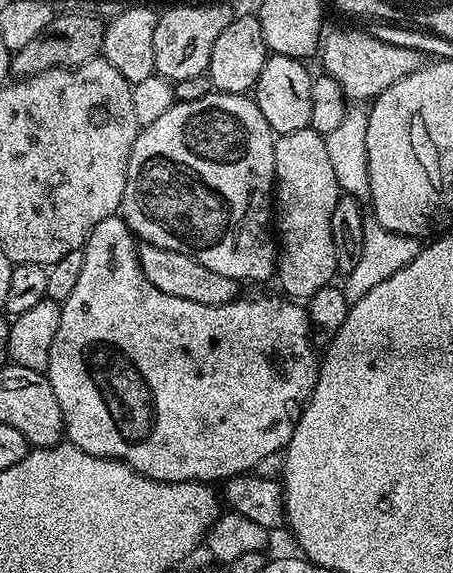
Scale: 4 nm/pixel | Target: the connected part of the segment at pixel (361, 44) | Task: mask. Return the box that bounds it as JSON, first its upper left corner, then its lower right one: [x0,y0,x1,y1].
[321,28,425,102]

